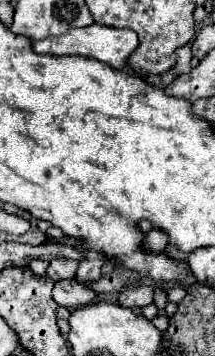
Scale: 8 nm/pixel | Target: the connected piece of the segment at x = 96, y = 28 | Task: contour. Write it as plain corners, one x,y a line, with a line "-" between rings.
94,23
94,25
84,27
84,29
68,31
66,35
60,35
60,37
50,37
50,39
36,41
34,43
34,51
42,53
42,55
56,55
56,57
62,57
62,55
92,57
92,59
98,59
98,61
122,71
126,61
128,61
128,57
138,49
138,45
140,45
138,35
132,29
114,29
114,27
106,27
106,25

